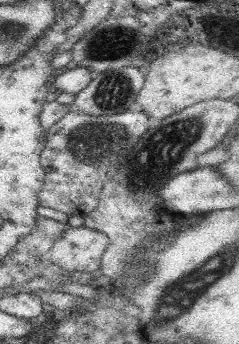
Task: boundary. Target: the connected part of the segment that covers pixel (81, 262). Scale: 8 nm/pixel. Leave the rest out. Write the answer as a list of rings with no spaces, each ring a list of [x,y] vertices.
[[[83,225],[80,227],[67,227],[67,230],[58,238],[49,248],[49,252],[43,254],[51,264],[63,268],[65,271],[88,272],[95,270],[100,265],[101,254],[108,243],[107,235],[87,228]]]

